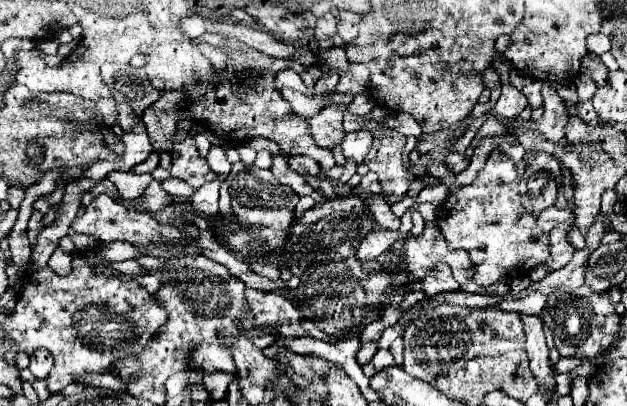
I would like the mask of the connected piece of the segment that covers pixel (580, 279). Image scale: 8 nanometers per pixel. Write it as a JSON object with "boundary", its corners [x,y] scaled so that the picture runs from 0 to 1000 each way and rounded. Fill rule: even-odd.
{"boundary":[[[928,613],[928,618],[919,618],[912,643],[884,667],[884,672],[874,672],[868,687],[855,692],[855,697],[845,697],[842,717],[836,724],[823,727],[821,734],[834,734],[842,729],[852,717],[861,717],[864,727],[893,727],[893,722],[912,722],[915,712],[928,707],[931,702],[931,663],[935,663],[935,633],[941,628],[938,613]]]}

